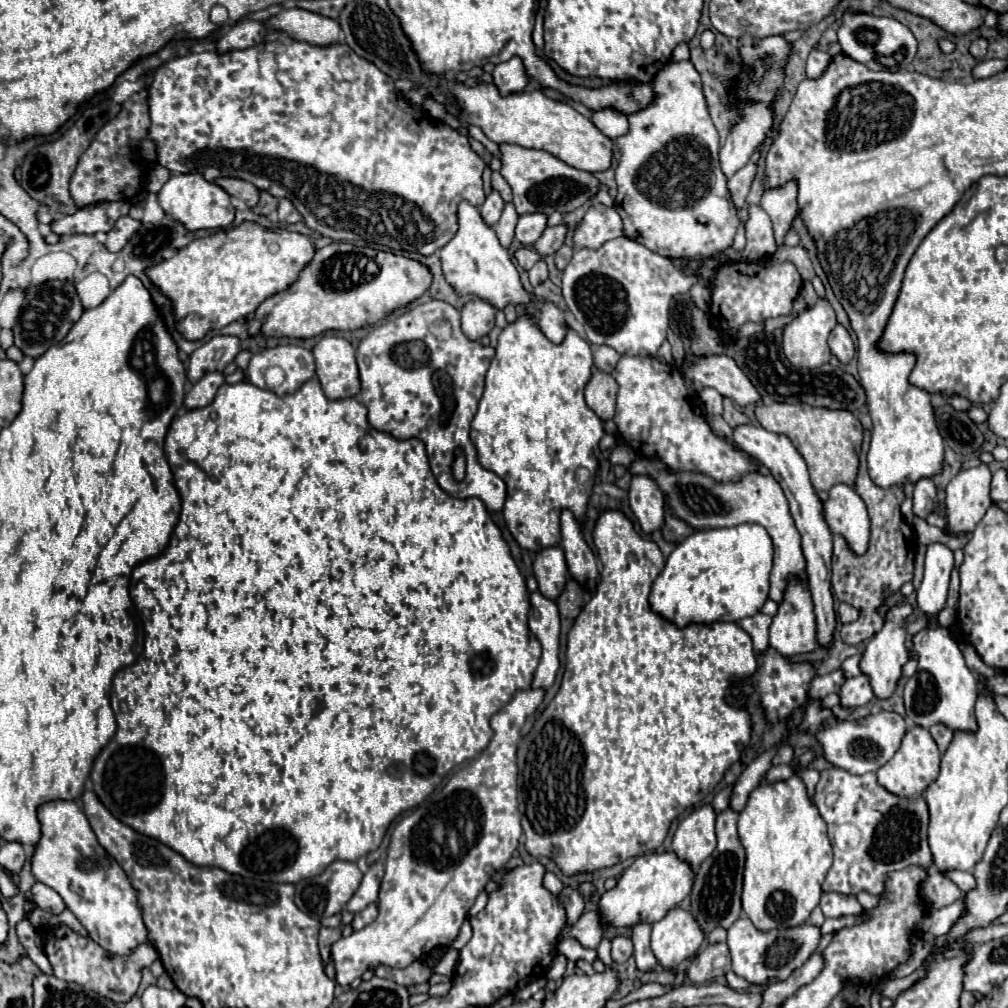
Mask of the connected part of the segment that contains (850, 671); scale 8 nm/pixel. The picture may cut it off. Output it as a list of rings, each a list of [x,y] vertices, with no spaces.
[[[860,653],[858,655],[852,655],[852,657],[848,657],[842,663],[842,669],[844,669],[844,675],[846,677],[856,677],[856,675],[860,675]]]

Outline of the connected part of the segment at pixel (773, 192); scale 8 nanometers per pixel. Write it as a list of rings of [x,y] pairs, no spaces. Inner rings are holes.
[[[786,181],[784,185],[780,185],[776,189],[764,189],[760,207],[766,213],[770,213],[778,247],[784,245],[784,237],[792,229],[792,221],[798,215],[796,199],[798,199],[796,181]]]

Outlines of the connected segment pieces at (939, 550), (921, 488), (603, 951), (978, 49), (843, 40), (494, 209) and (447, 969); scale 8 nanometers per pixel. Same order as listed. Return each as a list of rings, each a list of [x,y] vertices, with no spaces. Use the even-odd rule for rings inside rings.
[[[944,543],[928,545],[924,581],[918,587],[918,607],[926,615],[936,615],[944,607],[952,567],[954,553]]]
[[[920,479],[916,481],[916,487],[914,487],[914,515],[918,517],[928,517],[936,505],[938,505],[938,497],[936,497],[936,487],[932,483],[932,479]]]
[[[602,937],[602,943],[600,943],[600,947],[596,951],[598,951],[598,959],[602,959],[602,963],[606,967],[610,967],[614,963],[612,957],[610,957],[610,939],[608,937]]]
[[[978,37],[978,39],[972,41],[972,45],[970,45],[970,53],[972,53],[973,57],[976,57],[976,59],[982,59],[982,57],[986,55],[986,51],[988,51],[988,39]]]
[[[846,11],[842,15],[842,23],[838,29],[838,41],[840,41],[842,51],[848,57],[866,65],[872,71],[904,71],[912,63],[916,49],[918,49],[916,37],[900,21],[892,17],[876,17],[870,13],[854,13],[854,11]],[[898,49],[902,49],[900,57],[892,57]]]
[[[494,189],[494,191],[486,197],[486,201],[480,205],[480,213],[482,213],[484,221],[486,221],[490,227],[494,227],[494,225],[498,223],[502,209],[504,209],[504,201],[502,201],[502,197],[500,197],[500,193],[498,193],[496,189]]]
[[[448,949],[446,955],[444,955],[444,957],[438,961],[438,965],[434,967],[434,973],[442,973],[442,975],[452,977],[452,969],[454,969],[454,965],[456,965],[456,959],[458,959],[458,951]]]

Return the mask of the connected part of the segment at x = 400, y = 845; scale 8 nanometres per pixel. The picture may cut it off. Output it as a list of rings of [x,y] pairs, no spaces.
[[[522,689],[522,691],[516,691],[510,699],[508,705],[504,705],[504,709],[500,709],[492,719],[490,719],[490,727],[494,729],[494,737],[490,741],[490,745],[474,759],[470,761],[466,767],[458,769],[450,781],[440,789],[440,791],[434,791],[424,803],[420,803],[416,809],[412,809],[406,817],[402,817],[402,821],[398,821],[394,833],[392,833],[392,839],[390,839],[390,847],[388,847],[388,857],[386,857],[386,873],[384,873],[384,879],[382,879],[382,887],[380,887],[380,899],[378,899],[378,917],[374,923],[366,925],[364,929],[360,931],[354,931],[350,937],[342,937],[338,939],[334,945],[332,945],[332,957],[334,957],[334,965],[336,965],[336,983],[342,985],[342,987],[348,987],[356,977],[362,977],[364,971],[368,969],[376,969],[378,965],[388,965],[388,967],[408,967],[412,961],[420,959],[422,955],[426,955],[428,951],[432,951],[434,947],[448,947],[452,943],[452,939],[458,935],[460,931],[460,925],[466,917],[466,911],[472,907],[476,895],[484,889],[484,885],[490,881],[492,873],[502,869],[506,865],[506,861],[512,857],[512,853],[516,851],[518,843],[520,843],[520,837],[522,837],[522,827],[520,827],[520,813],[518,813],[518,801],[516,801],[516,751],[518,751],[518,743],[522,741],[522,727],[526,723],[526,719],[530,715],[536,713],[536,709],[540,707],[540,703],[544,701],[544,695],[546,691],[544,689]]]

